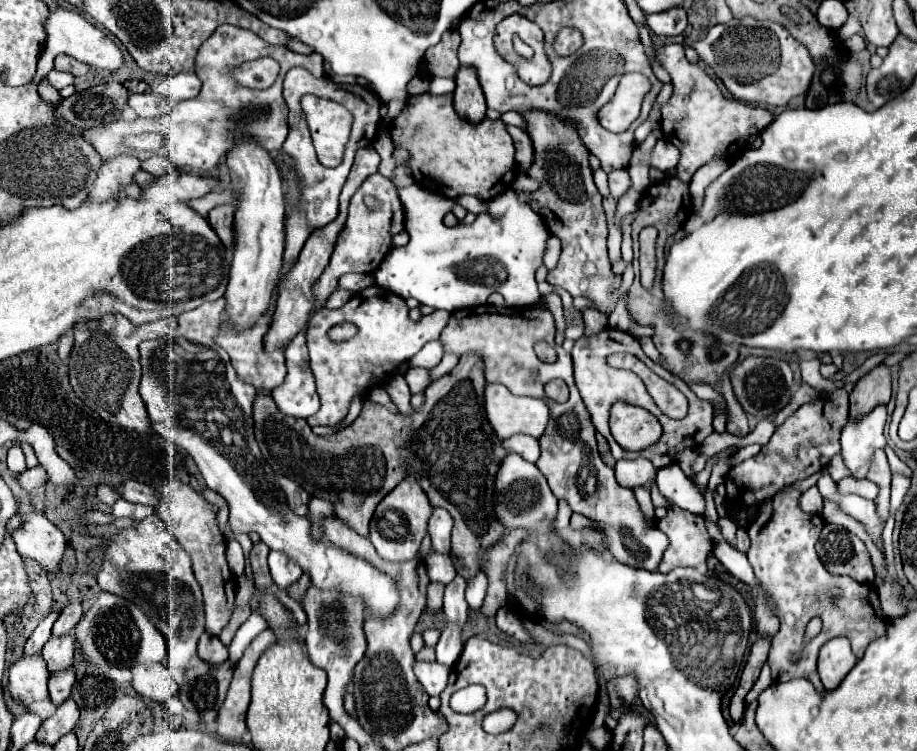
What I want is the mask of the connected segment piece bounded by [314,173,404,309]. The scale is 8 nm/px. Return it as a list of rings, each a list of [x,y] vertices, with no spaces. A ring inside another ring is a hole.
[[[374,173],[354,193],[354,197],[350,201],[346,225],[344,225],[344,229],[336,237],[336,243],[334,243],[334,249],[332,249],[332,257],[330,257],[330,265],[326,267],[326,271],[322,273],[322,277],[318,279],[318,283],[314,285],[316,309],[324,307],[328,295],[336,291],[338,279],[342,275],[346,275],[346,273],[374,273],[378,269],[378,265],[382,263],[382,259],[392,249],[392,237],[396,233],[400,233],[400,231],[404,231],[404,209],[402,209],[398,191],[396,191],[396,187],[392,185],[390,179],[382,177],[380,173]],[[364,195],[378,197],[380,203],[382,203],[382,207],[376,209],[376,211],[370,211],[364,205],[364,201],[362,201]]]

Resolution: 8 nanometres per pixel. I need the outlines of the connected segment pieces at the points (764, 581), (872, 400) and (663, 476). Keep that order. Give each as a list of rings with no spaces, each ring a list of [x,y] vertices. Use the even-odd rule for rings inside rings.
[[[794,489],[788,493],[776,493],[760,505],[756,519],[748,527],[752,541],[748,549],[748,561],[752,563],[754,575],[766,597],[774,603],[776,617],[780,619],[780,631],[772,637],[772,649],[768,657],[772,679],[776,683],[808,679],[814,683],[816,691],[824,691],[816,673],[818,649],[832,637],[848,637],[852,641],[854,655],[860,659],[866,647],[886,633],[888,617],[884,617],[872,585],[862,585],[842,575],[836,577],[824,569],[814,549],[816,539],[824,527],[824,519],[821,514],[804,513],[798,507],[798,497],[800,491]],[[812,617],[822,619],[822,631],[808,645],[804,645],[804,627]],[[796,651],[802,651],[802,657],[798,663],[792,663],[790,657]]]
[[[886,365],[874,367],[854,385],[854,391],[850,393],[850,419],[858,421],[874,407],[886,405],[890,401],[890,389],[890,369]]]
[[[677,463],[662,467],[658,471],[656,483],[658,483],[660,493],[666,499],[670,499],[674,505],[678,505],[690,513],[696,513],[696,515],[704,513],[704,509],[706,509],[704,495],[698,491],[694,481],[686,479],[686,475]]]

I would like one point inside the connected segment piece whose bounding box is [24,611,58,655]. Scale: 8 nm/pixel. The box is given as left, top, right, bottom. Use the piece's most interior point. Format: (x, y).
(34, 645)

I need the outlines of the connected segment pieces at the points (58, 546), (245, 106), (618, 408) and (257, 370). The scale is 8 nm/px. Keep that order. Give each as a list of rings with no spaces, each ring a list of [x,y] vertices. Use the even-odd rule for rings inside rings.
[[[32,509],[30,513],[26,513],[20,529],[16,529],[12,537],[18,553],[24,559],[36,561],[46,575],[58,571],[66,549],[66,539],[62,531],[44,517],[42,511]]]
[[[220,25],[210,39],[206,39],[196,57],[196,75],[202,81],[202,91],[198,97],[178,103],[170,115],[158,119],[138,119],[134,123],[114,121],[102,127],[94,127],[84,131],[84,139],[94,145],[94,149],[102,155],[102,159],[116,157],[118,153],[128,153],[130,149],[124,147],[124,137],[128,133],[142,133],[142,129],[158,129],[164,137],[164,145],[160,147],[158,155],[168,157],[174,167],[196,173],[196,175],[210,175],[224,157],[224,153],[244,135],[254,137],[264,149],[276,155],[286,141],[288,135],[288,107],[282,97],[282,81],[288,69],[304,67],[308,71],[316,71],[316,77],[324,75],[322,55],[300,55],[288,47],[272,47],[262,41],[258,35],[250,33],[248,29],[240,29],[234,25]],[[270,55],[280,63],[280,75],[270,89],[246,89],[240,87],[232,77],[230,71],[238,65],[238,61],[254,61],[258,57]],[[230,61],[234,61],[230,65]]]
[[[622,403],[614,405],[610,413],[610,431],[626,451],[642,451],[660,439],[660,423],[652,413]]]
[[[274,293],[274,297],[272,297],[272,305],[270,305],[268,313],[266,313],[254,327],[236,333],[236,331],[232,329],[232,325],[222,319],[222,329],[218,331],[218,345],[222,345],[222,349],[228,351],[230,363],[232,363],[232,367],[236,369],[236,375],[238,375],[244,383],[250,383],[252,387],[262,389],[262,391],[272,391],[272,389],[278,387],[278,385],[284,381],[284,377],[286,377],[284,351],[272,351],[272,353],[268,353],[268,351],[264,351],[264,347],[262,347],[262,337],[264,337],[264,333],[266,333],[266,329],[268,329],[268,325],[270,325],[270,319],[272,319],[272,313],[274,313],[274,305],[276,305],[276,293]]]

